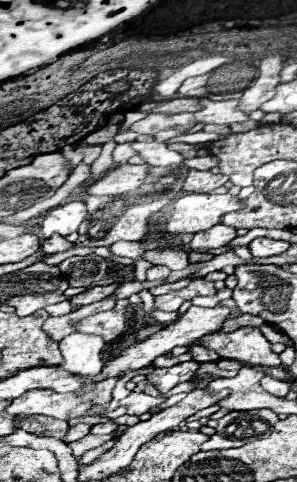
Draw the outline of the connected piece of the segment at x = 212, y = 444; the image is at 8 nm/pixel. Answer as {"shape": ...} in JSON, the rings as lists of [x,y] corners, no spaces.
{"shape":[[[211,435],[203,445],[201,451],[211,451],[211,449],[229,449],[229,447],[239,447],[243,445],[243,441],[233,441],[233,439],[225,439],[221,435]]]}

